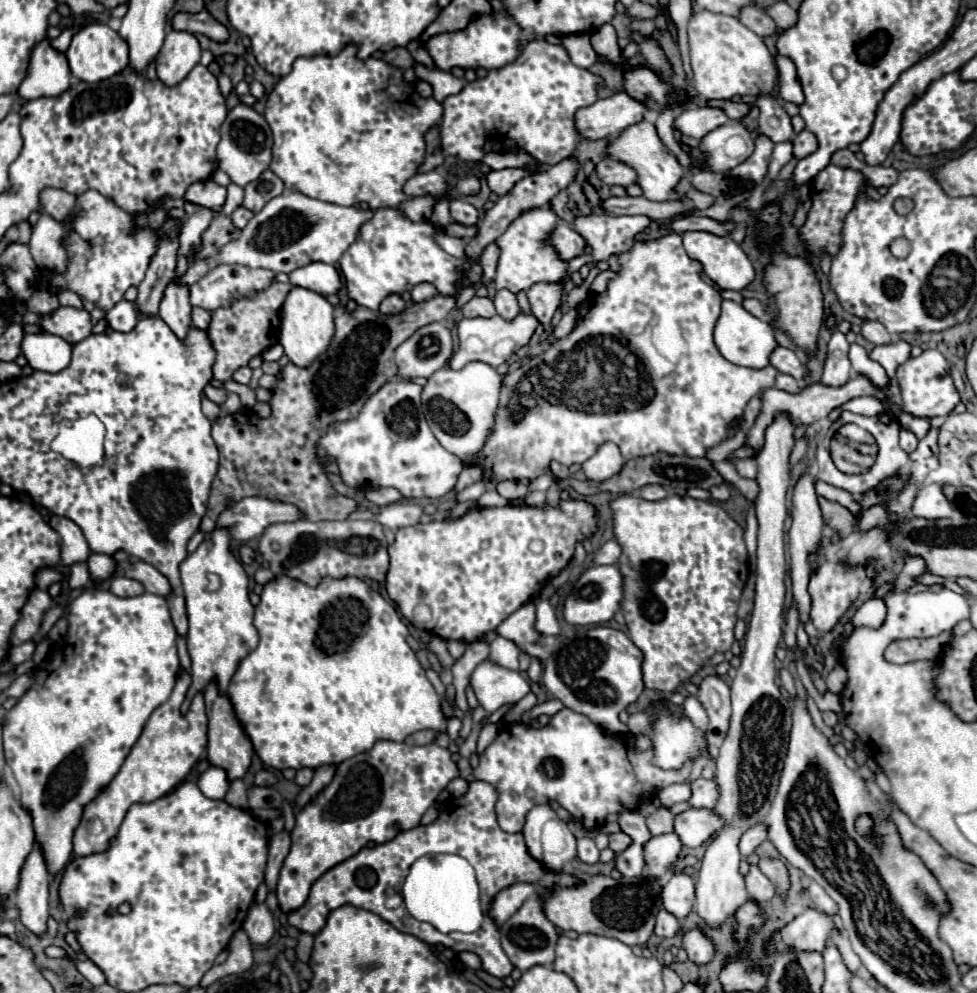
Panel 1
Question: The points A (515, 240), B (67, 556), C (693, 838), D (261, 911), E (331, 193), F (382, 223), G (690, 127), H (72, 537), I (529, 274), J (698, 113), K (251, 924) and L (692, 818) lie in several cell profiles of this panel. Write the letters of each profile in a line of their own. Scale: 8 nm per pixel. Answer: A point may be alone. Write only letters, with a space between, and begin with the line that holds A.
A I
B H
C L
D K
E
F
G J

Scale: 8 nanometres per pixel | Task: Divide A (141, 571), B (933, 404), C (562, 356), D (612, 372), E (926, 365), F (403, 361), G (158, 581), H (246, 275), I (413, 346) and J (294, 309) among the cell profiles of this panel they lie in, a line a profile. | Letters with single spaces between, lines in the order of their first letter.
A G
B E
C D
F I
H
J

